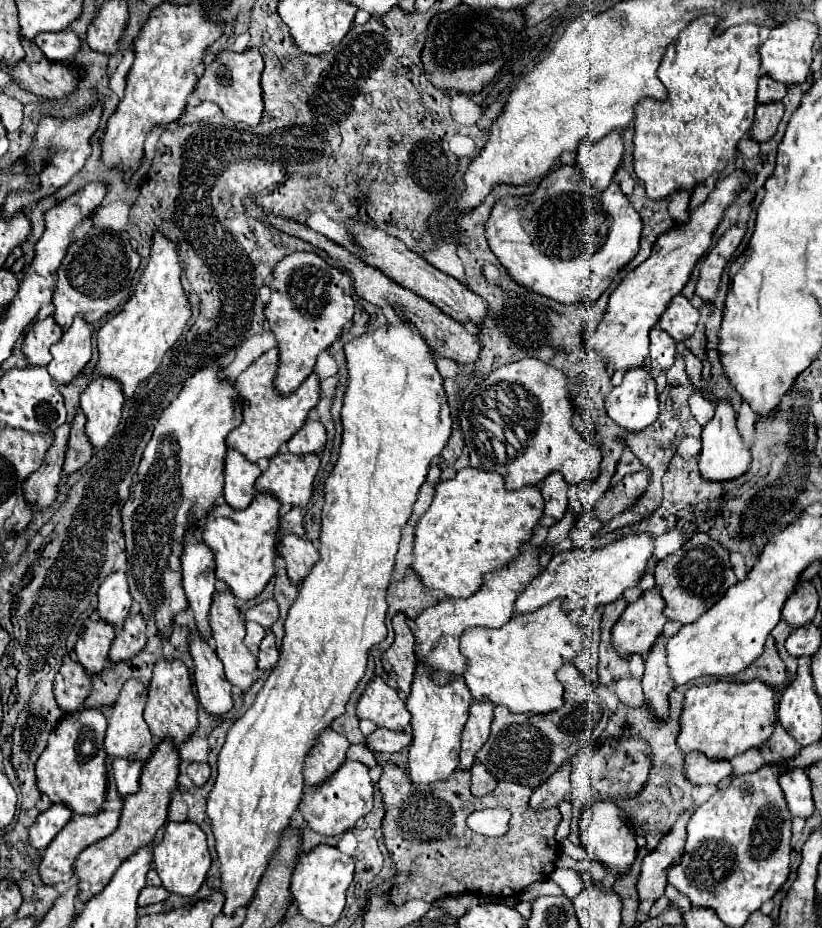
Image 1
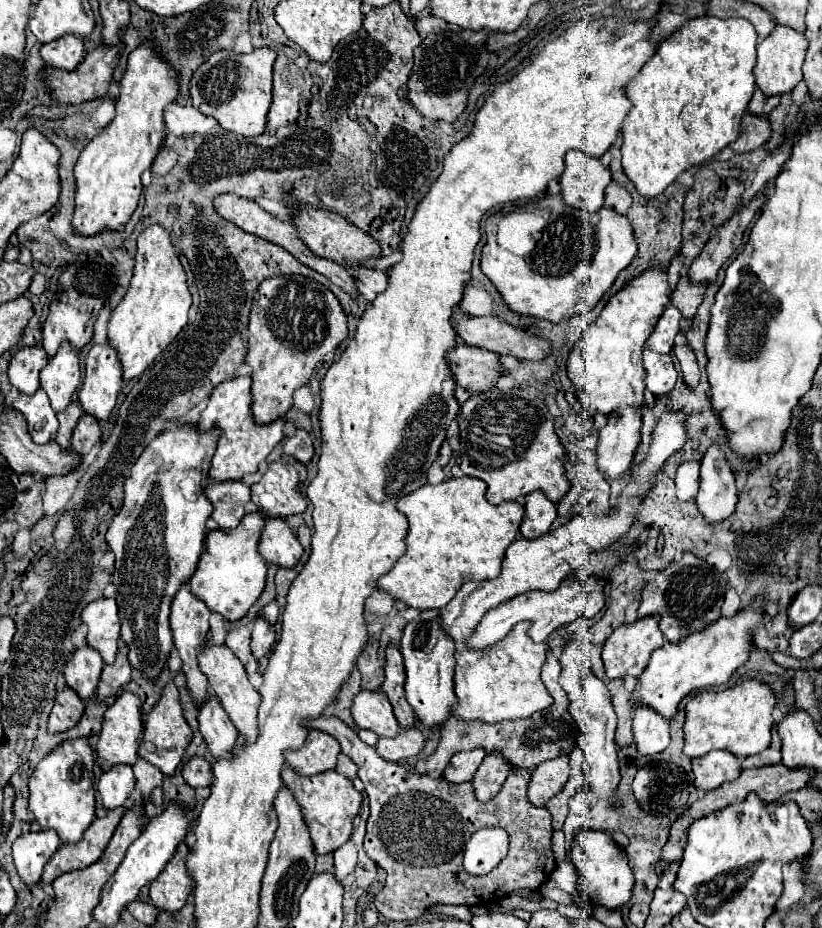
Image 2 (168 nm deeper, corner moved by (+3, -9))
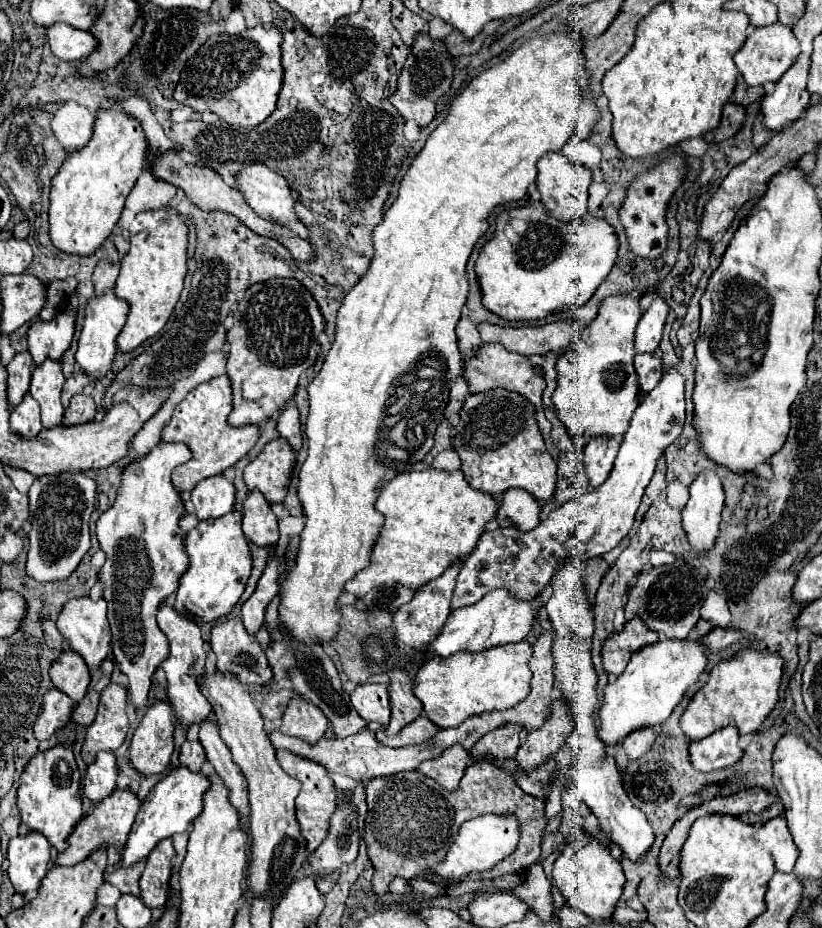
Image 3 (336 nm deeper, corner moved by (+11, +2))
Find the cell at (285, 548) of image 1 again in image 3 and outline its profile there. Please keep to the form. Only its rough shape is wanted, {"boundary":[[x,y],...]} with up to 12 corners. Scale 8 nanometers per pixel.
{"boundary":[[261,491],[243,505],[245,537],[259,547],[279,539],[277,517]]}

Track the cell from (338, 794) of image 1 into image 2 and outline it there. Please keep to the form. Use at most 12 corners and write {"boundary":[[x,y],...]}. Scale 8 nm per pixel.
{"boundary":[[335,770],[281,776],[315,852],[351,838],[363,796]]}

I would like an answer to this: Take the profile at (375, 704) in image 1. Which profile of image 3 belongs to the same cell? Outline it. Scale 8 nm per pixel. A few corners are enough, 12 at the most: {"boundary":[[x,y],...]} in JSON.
{"boundary":[[363,683],[351,703],[365,721],[389,723],[389,685]]}

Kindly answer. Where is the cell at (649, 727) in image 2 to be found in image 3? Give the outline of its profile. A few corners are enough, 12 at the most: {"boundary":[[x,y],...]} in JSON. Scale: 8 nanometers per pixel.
{"boundary":[[639,729],[623,741],[629,761],[637,761],[653,747],[655,733]]}

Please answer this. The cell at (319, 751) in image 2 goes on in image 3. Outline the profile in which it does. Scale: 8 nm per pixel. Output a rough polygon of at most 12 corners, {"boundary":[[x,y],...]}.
{"boundary":[[301,695],[281,717],[281,733],[317,743],[329,721]]}

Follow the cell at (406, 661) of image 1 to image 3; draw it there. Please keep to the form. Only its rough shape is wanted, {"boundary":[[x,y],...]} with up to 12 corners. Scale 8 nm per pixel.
{"boundary":[[395,667],[391,685],[391,723],[385,735],[397,735],[423,713],[413,695],[413,679]]}

